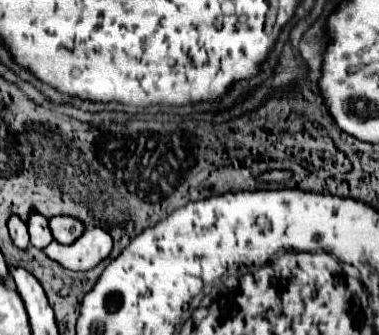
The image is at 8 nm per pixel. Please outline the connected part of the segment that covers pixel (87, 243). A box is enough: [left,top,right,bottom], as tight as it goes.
[44,227,112,271]

